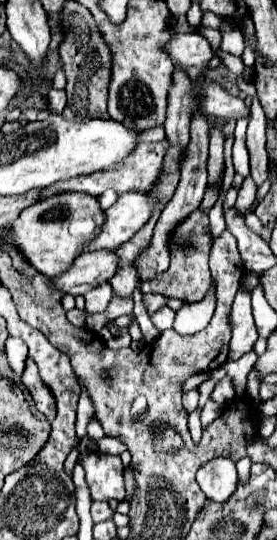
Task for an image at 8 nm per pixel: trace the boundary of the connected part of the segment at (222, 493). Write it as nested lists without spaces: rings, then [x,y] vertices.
[[[216,457],[198,469],[196,481],[200,489],[206,493],[206,497],[218,503],[226,501],[238,485],[236,463],[226,457]]]

